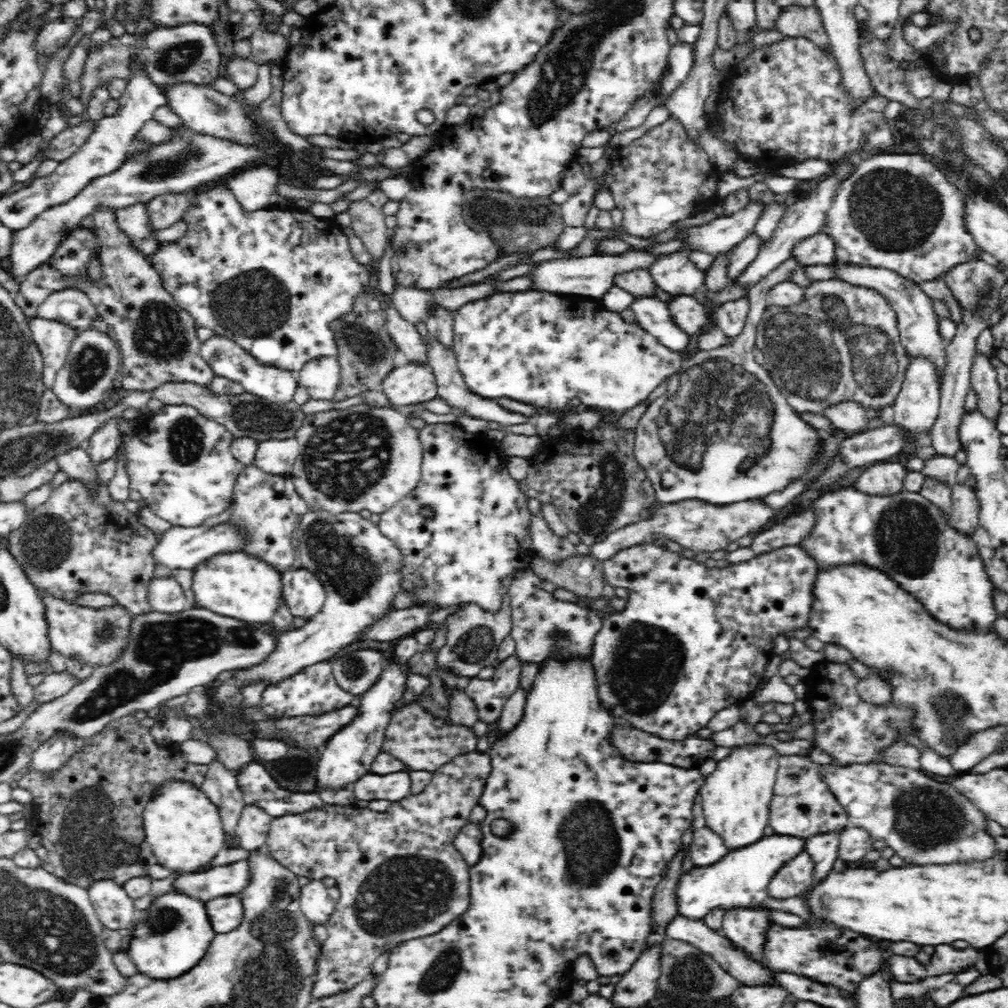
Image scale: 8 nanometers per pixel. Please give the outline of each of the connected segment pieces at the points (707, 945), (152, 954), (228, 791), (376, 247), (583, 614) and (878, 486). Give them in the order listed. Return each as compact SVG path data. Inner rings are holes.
M676 913L670 915L667 921L663 924L663 933L668 939L676 939L681 941L688 941L700 950L710 954L718 964L720 964L726 972L732 973L735 977L738 977L740 984L754 984L754 983L768 983L769 974L765 972L765 967L760 961L754 959L748 959L743 952L734 950L730 945L728 938L720 932L712 930L702 917L692 917L690 915Z
M180 890L153 900L145 910L136 911L134 919L134 938L127 952L132 955L139 971L154 977L173 977L190 970L204 958L210 941L217 933L210 921L206 901Z
M214 760L209 764L208 774L200 785L218 806L224 828L225 848L238 848L236 832L246 804L235 776L224 764Z
M368 199L352 200L344 213L350 217L350 227L373 256L376 264L389 242L389 229L386 228L383 208L373 206Z
M522 570L514 577L512 584L509 586L508 594L510 595L511 635L516 639L515 651L521 659L534 659L540 662L547 654L560 648L564 651L584 651L589 647L592 652L593 638L596 631L601 627L601 618L596 614L594 609L579 606L577 603L562 601L554 598L552 594L540 588L541 579L532 570Z
M900 458L877 460L862 468L862 472L856 476L855 486L872 493L902 490L905 472Z

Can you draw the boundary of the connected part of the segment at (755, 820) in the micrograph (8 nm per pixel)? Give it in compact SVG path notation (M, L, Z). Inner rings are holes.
M765 738L734 744L728 755L716 762L714 771L705 776L700 788L705 824L724 837L730 850L764 836L781 756L777 746Z

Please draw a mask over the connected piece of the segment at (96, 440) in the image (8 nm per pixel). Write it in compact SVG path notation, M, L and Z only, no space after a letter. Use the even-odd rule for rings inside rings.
M118 419L110 420L108 424L104 424L94 434L91 434L87 453L92 466L99 466L104 460L114 458L120 434L116 424L118 424Z

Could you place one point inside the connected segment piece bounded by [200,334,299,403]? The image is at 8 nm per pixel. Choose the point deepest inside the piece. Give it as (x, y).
(224, 356)

